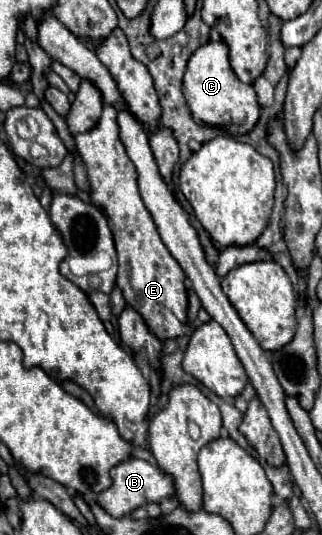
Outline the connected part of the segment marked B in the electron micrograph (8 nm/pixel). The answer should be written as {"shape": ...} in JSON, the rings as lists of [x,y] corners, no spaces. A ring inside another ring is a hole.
{"shape":[[[132,457],[124,463],[116,465],[110,471],[110,475],[112,475],[112,487],[98,495],[98,503],[112,517],[130,515],[134,509],[138,509],[146,503],[160,503],[164,499],[174,499],[174,481],[172,481],[172,477],[168,473],[164,473],[160,467],[152,467],[148,461]]]}

